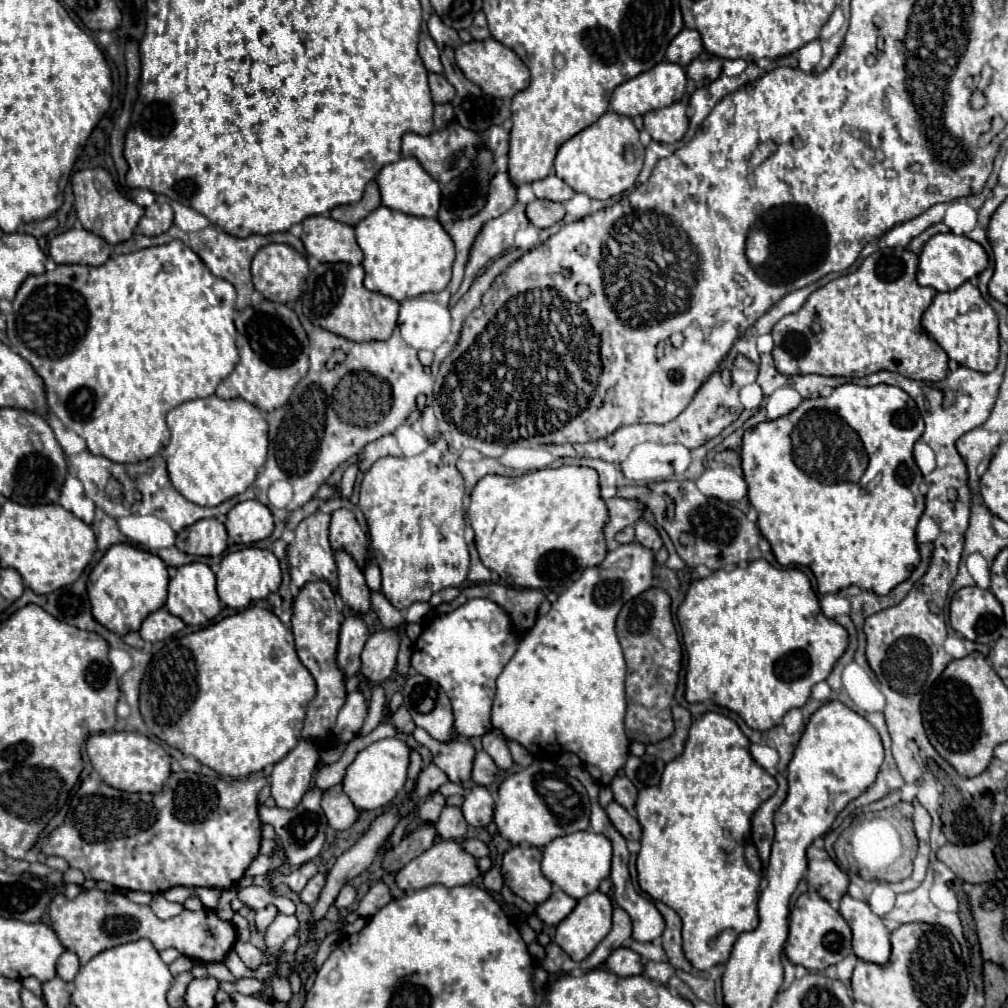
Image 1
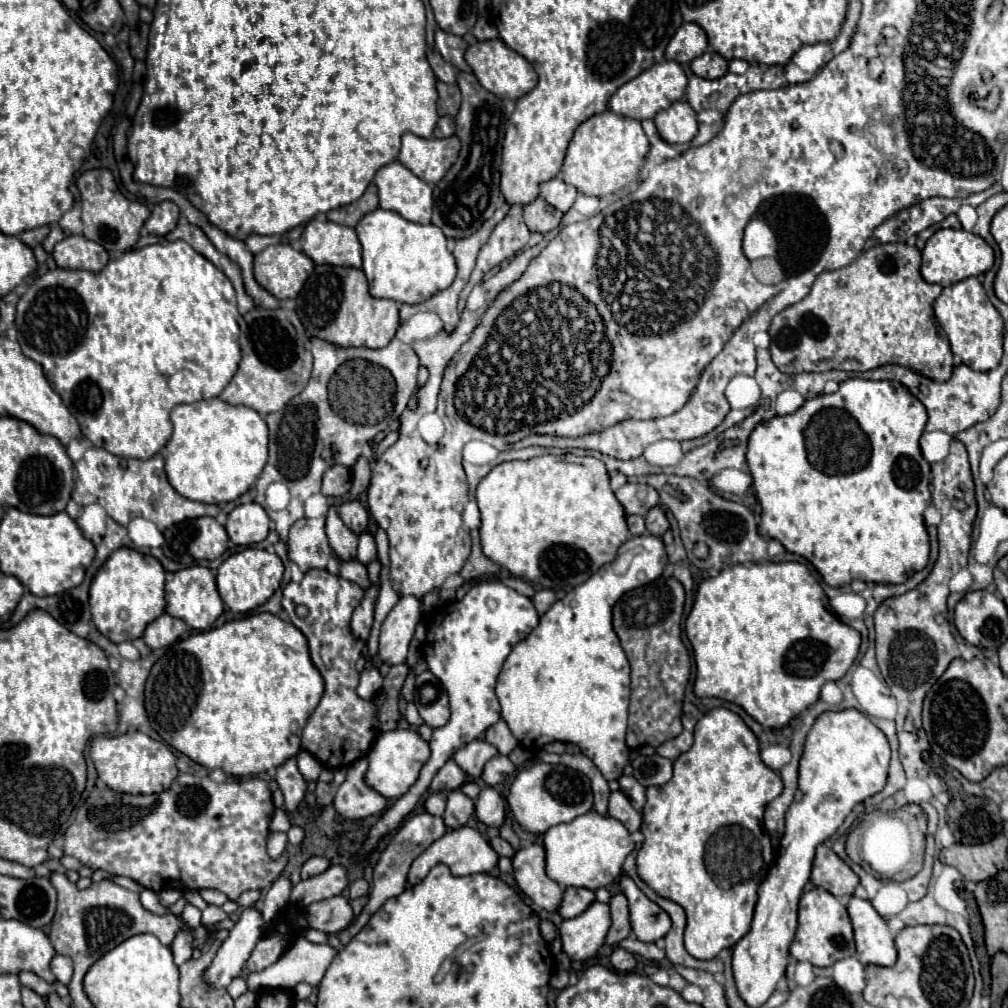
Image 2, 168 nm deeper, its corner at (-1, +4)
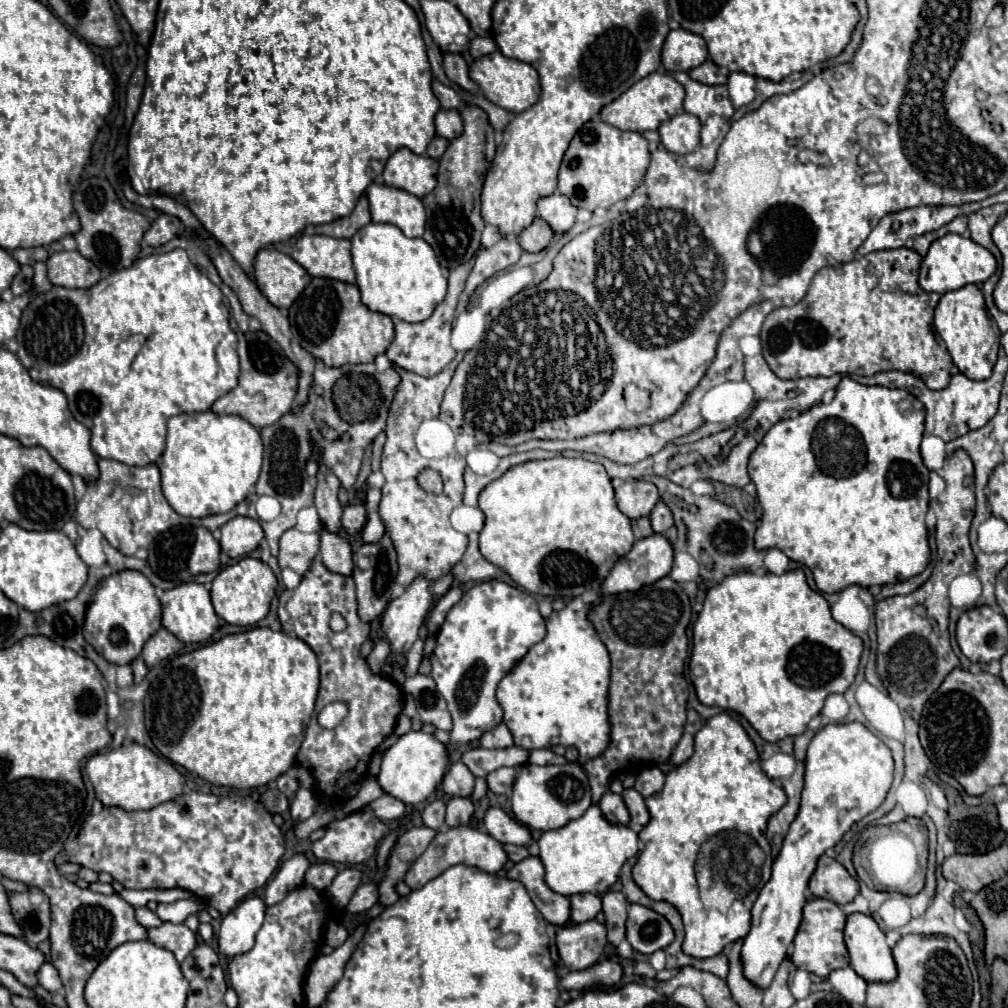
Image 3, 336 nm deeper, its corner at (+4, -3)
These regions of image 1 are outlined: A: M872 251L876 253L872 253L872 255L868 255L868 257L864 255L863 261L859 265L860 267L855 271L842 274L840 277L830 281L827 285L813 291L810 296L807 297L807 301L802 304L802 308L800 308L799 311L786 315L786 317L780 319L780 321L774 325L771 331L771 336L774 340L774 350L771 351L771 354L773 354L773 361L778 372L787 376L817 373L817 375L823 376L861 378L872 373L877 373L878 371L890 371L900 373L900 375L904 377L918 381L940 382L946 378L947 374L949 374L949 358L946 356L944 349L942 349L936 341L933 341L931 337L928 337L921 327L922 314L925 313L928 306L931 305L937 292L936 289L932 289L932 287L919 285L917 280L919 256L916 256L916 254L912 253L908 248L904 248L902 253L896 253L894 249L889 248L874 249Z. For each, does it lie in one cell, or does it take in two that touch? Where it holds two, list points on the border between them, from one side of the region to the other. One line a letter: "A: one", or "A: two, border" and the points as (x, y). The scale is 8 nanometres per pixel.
A: one

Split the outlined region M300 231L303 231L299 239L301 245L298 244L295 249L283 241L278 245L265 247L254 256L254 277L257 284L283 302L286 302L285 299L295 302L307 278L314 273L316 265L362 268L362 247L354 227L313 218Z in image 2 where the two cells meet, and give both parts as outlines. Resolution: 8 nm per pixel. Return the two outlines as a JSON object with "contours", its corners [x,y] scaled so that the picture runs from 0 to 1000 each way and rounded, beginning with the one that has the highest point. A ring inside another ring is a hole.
{"contours":[[[[311,216],[299,225],[298,229],[301,229],[301,233],[297,237],[299,243],[296,242],[296,245],[313,263],[359,266],[359,245],[351,225],[335,223],[326,218],[318,220],[314,216]]],[[[281,239],[267,243],[252,254],[252,275],[255,282],[271,295],[293,300],[303,284],[305,276],[312,271],[313,261],[297,245],[293,247]]]]}

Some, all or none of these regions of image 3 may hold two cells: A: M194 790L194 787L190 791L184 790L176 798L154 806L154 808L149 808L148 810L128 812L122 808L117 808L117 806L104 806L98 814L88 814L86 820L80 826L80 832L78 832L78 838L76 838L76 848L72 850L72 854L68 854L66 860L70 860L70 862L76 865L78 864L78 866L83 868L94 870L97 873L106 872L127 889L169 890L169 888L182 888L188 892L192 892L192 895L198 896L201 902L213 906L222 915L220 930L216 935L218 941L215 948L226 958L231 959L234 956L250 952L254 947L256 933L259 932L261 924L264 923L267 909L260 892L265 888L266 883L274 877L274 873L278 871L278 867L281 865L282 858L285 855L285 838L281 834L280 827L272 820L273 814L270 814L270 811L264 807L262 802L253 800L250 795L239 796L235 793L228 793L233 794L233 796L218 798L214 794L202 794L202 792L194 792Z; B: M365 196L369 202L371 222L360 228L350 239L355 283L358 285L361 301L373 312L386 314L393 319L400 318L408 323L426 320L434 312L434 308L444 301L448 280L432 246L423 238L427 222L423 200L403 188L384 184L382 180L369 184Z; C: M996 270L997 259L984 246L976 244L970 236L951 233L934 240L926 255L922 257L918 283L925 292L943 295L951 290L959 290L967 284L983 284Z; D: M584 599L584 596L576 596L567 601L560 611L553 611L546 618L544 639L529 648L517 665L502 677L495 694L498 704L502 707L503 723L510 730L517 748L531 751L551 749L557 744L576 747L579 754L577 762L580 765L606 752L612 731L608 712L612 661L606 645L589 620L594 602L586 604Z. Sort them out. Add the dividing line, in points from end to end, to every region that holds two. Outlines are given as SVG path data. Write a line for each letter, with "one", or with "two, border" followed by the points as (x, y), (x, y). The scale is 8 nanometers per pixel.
A: two, border (259, 894), (253, 893), (242, 899), (222, 917)
B: two, border (371, 221), (393, 223), (408, 237), (422, 237)
C: one
D: one

